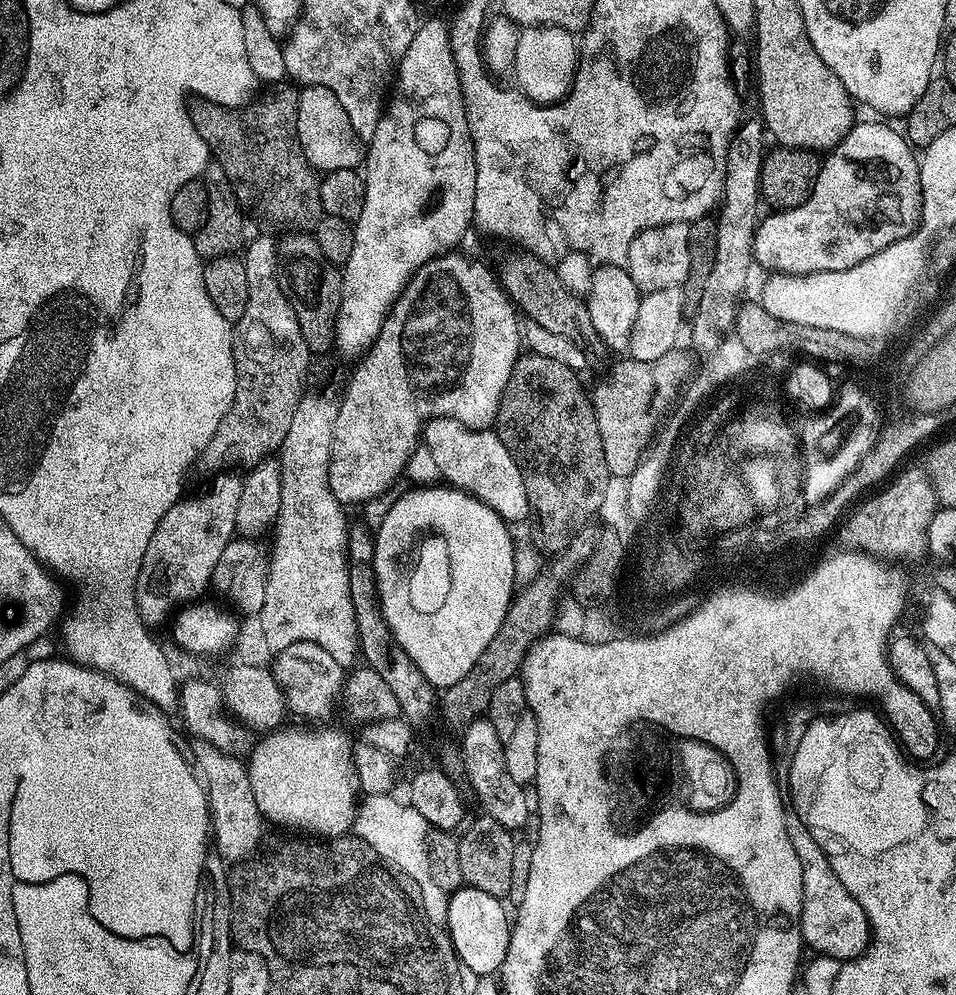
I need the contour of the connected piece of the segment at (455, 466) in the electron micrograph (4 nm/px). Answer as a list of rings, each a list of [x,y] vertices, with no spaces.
[[[440,417],[427,422],[422,440],[430,448],[441,477],[449,485],[479,498],[506,522],[531,511],[521,471],[495,431],[473,430],[456,419]]]

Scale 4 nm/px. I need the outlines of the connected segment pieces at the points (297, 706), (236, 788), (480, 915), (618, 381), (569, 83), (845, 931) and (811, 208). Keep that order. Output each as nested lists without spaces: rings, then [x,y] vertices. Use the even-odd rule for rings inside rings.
[[[294,642],[294,646],[286,646],[286,650],[275,653],[273,660],[276,661],[270,664],[270,671],[291,715],[293,712],[296,716],[320,718],[331,710],[335,700],[337,703],[346,679],[346,668],[334,662],[334,657],[326,654],[322,646],[314,642]]]
[[[200,742],[197,745],[194,764],[199,775],[206,781],[210,828],[214,833],[215,851],[217,848],[222,855],[229,856],[229,861],[239,861],[245,855],[243,852],[255,842],[256,835],[260,832],[260,824],[262,825],[260,811],[250,790],[250,778],[245,761],[227,756],[223,747],[207,742]]]
[[[467,886],[457,889],[451,893],[448,902],[446,931],[452,940],[456,957],[469,973],[473,972],[473,977],[499,973],[506,962],[506,950],[510,946],[512,937],[510,912],[501,897],[482,894],[482,890]]]
[[[677,359],[624,364],[618,372],[610,372],[607,379],[590,392],[592,409],[596,411],[598,430],[602,434],[602,448],[613,472],[631,472],[633,465],[639,462],[649,432],[652,432],[653,419],[665,416],[675,405],[672,403],[676,396],[681,395]]]
[[[514,21],[514,33],[518,32],[518,48],[514,51],[514,60],[508,72],[480,72],[496,92],[504,92],[504,96],[516,96],[516,100],[524,100],[524,104],[532,104],[539,112],[552,112],[552,108],[564,108],[572,96],[576,96],[576,84],[580,84],[582,44],[586,36],[582,36],[582,28],[565,27],[558,23]]]
[[[795,814],[786,815],[786,830],[790,834],[790,842],[794,842],[794,850],[798,854],[798,862],[802,862],[802,914],[800,915],[800,937],[813,953],[829,956],[838,961],[853,960],[863,954],[870,939],[868,919],[858,906],[858,902],[838,882],[838,874],[830,866],[822,846],[814,842],[814,834]]]
[[[880,122],[884,124],[860,124],[853,123],[852,129],[846,134],[844,141],[837,148],[831,149],[823,157],[820,165],[820,173],[818,174],[818,182],[814,182],[814,190],[810,194],[810,198],[806,198],[806,202],[802,202],[802,206],[794,206],[783,210],[773,211],[772,216],[766,215],[759,221],[756,227],[756,237],[753,239],[753,257],[757,265],[761,264],[764,268],[772,268],[768,270],[777,270],[779,272],[789,272],[792,276],[805,276],[811,272],[837,272],[838,270],[850,270],[854,266],[858,266],[862,262],[866,262],[866,258],[870,258],[874,254],[878,254],[882,250],[886,250],[886,246],[890,246],[894,242],[898,242],[902,238],[913,235],[917,231],[920,223],[920,162],[917,153],[914,151],[913,145],[909,144],[903,135],[900,136],[891,128],[891,123]]]

